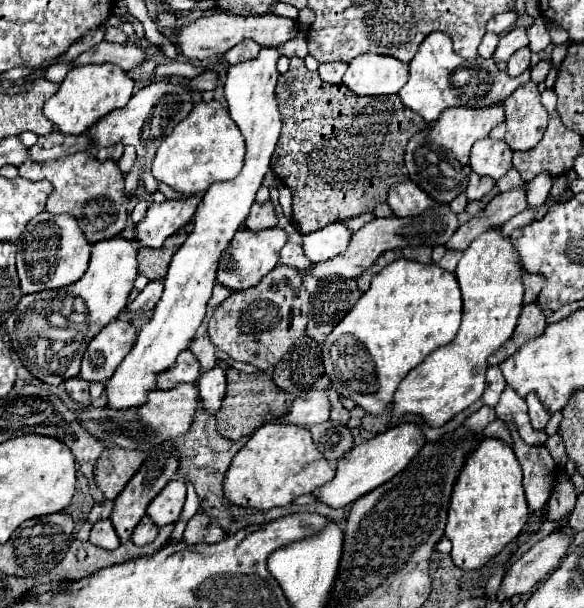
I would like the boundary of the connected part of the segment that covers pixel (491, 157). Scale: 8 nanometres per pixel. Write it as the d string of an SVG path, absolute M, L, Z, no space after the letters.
M490 137L480 139L472 147L470 167L478 175L500 179L512 167L512 149L504 141L494 141Z

